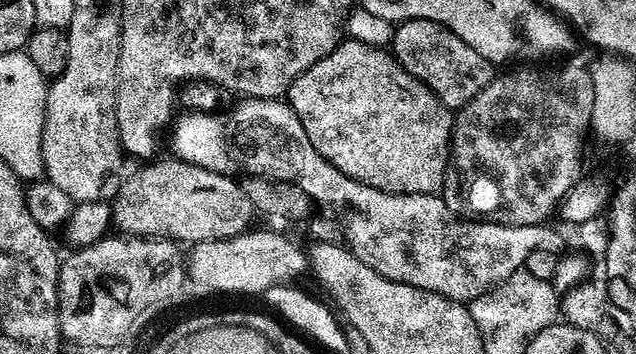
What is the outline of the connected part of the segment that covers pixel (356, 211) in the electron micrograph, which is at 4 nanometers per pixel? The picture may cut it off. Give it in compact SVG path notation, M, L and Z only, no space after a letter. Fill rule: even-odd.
M244 98L240 103L225 116L224 122L220 119L221 115L216 112L205 112L202 110L194 110L184 112L184 115L177 117L171 123L172 130L172 150L171 153L175 157L180 158L183 162L190 164L198 164L207 170L227 171L228 162L233 162L240 170L245 170L245 175L253 178L269 178L270 180L278 180L286 184L294 184L298 188L302 188L302 192L306 192L306 196L310 196L313 203L321 211L327 212L331 217L335 218L340 224L343 234L343 241L354 256L358 256L358 260L362 260L362 264L366 264L366 268L374 268L374 272L378 272L378 276L382 276L386 280L394 280L402 284L410 284L414 288L422 288L426 292L434 292L441 294L447 298L452 298L456 302L471 304L476 298L482 296L487 290L506 280L511 273L523 267L526 256L530 256L530 252L534 250L545 250L551 254L559 255L560 249L564 246L564 238L549 224L537 224L534 226L506 226L502 222L493 222L491 220L469 220L467 217L456 214L444 203L443 197L436 194L387 194L378 188L370 188L370 184L362 184L358 180L354 180L350 176L346 176L342 172L338 172L338 168L334 168L334 164L330 164L318 152L318 148L314 148L314 144L310 144L310 136L306 136L306 128L302 128L302 124L298 120L298 116L287 101L277 100L274 98Z

